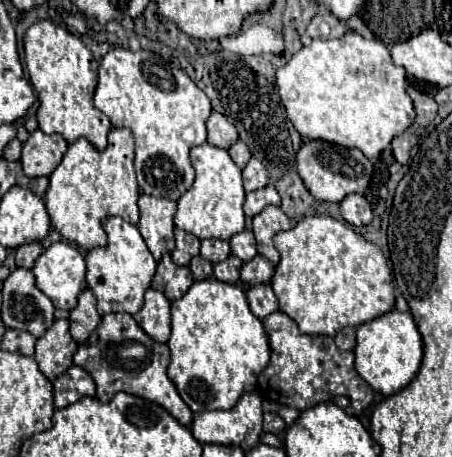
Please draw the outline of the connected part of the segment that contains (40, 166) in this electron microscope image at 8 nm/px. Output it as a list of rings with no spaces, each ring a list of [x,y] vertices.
[[[34,130],[22,146],[22,170],[28,178],[50,176],[52,170],[62,162],[68,142],[60,134],[44,134]]]

